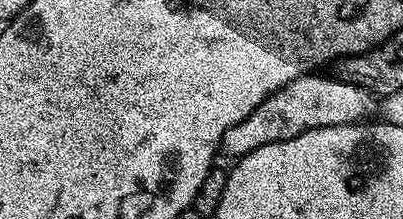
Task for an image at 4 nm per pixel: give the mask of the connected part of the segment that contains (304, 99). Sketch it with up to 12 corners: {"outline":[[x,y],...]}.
{"outline":[[300,74],[222,136],[231,160],[307,130],[361,123],[369,90]]}

